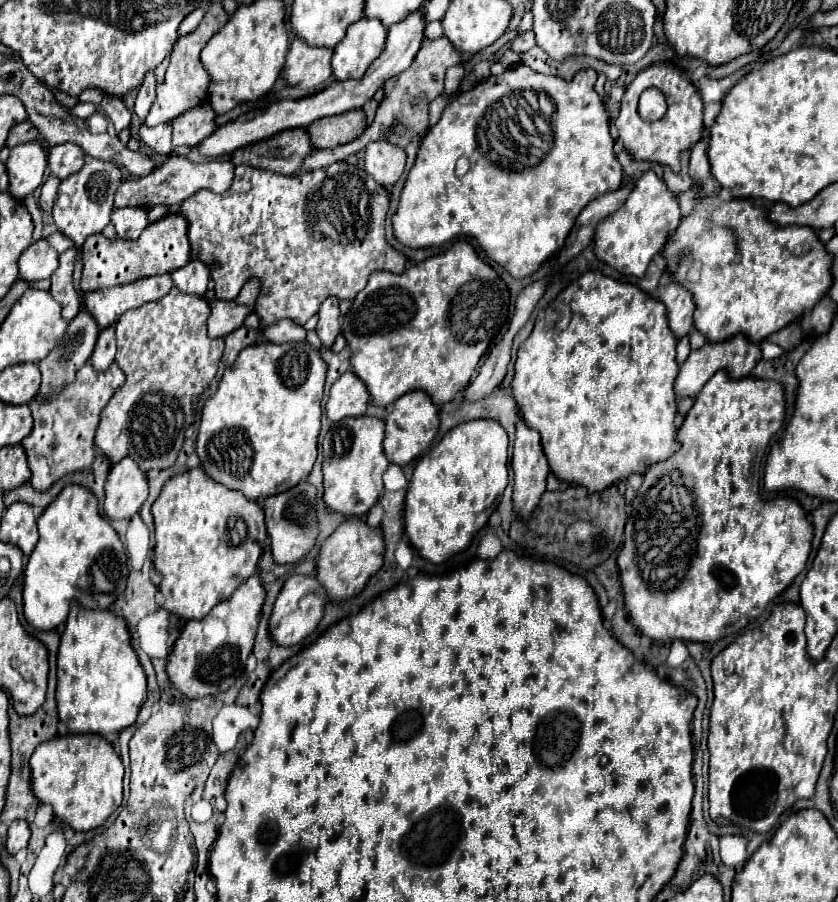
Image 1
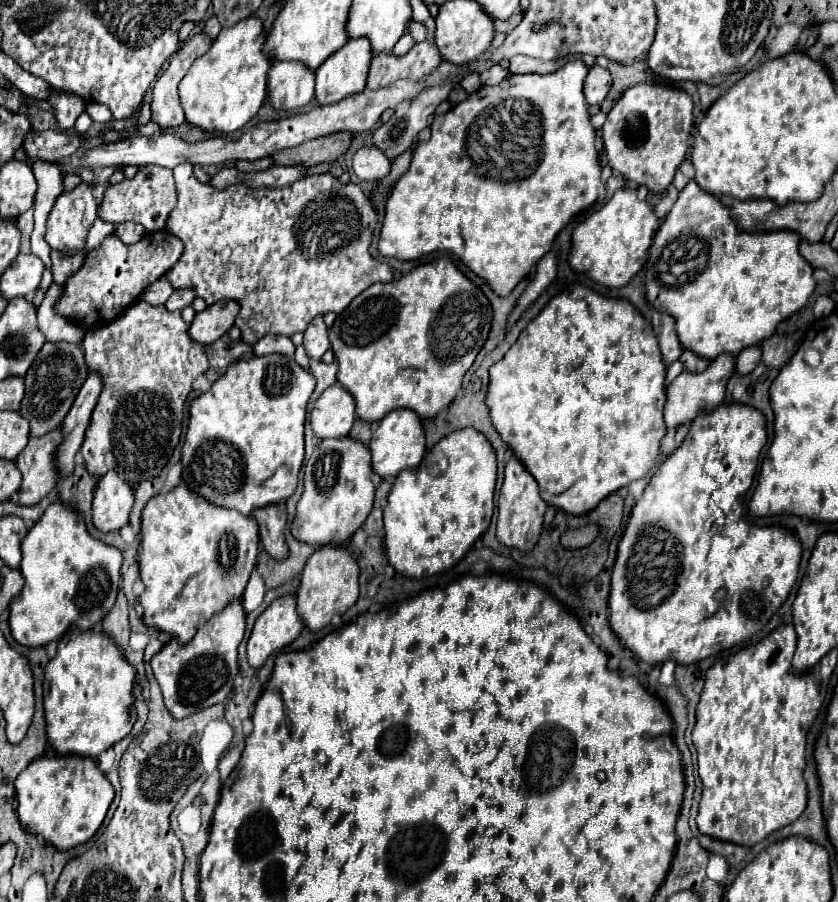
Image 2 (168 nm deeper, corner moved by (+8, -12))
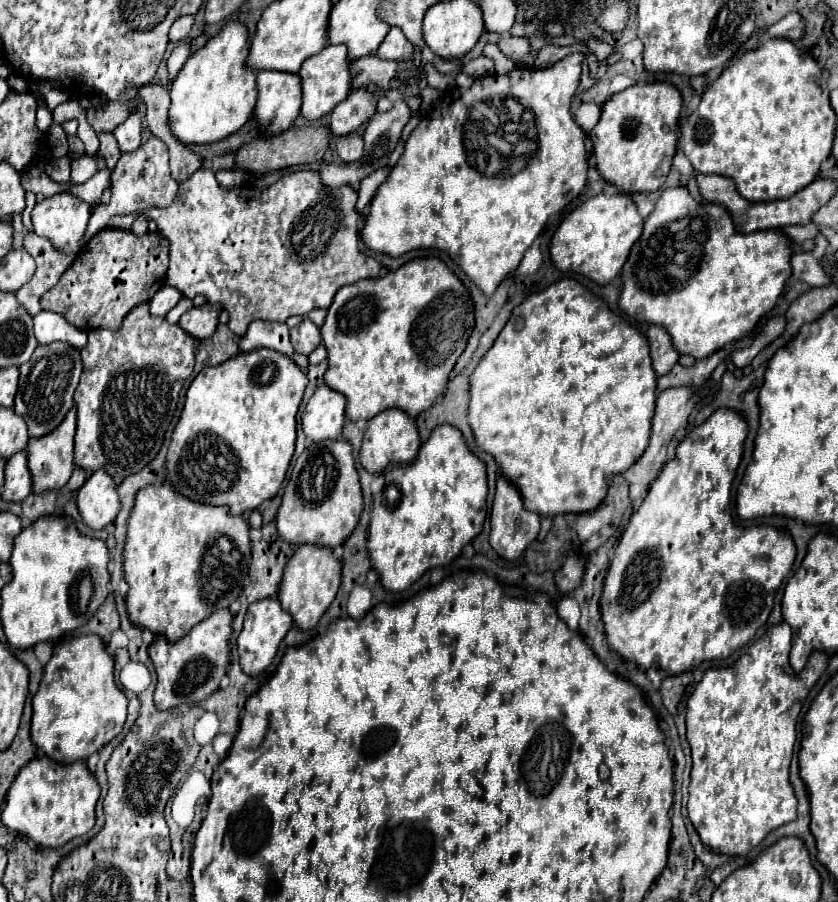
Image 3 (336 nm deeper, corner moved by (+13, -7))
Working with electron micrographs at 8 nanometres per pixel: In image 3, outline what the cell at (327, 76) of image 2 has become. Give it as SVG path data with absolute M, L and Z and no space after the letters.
M344 44L338 46L328 46L320 54L310 56L302 68L300 68L300 78L302 78L302 116L308 120L318 120L324 114L334 108L334 104L342 102L350 94L350 58L346 52Z

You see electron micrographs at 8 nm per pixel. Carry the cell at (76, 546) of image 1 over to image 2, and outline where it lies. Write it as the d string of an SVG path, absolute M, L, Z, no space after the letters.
M53 503L43 513L43 517L33 525L33 529L29 529L21 549L23 549L23 561L19 565L19 571L25 579L25 585L19 597L11 601L11 615L9 615L9 627L15 641L27 647L43 647L51 641L61 639L63 633L71 627L83 631L95 629L101 623L101 619L111 611L119 591L121 553L117 547L105 545L99 539L91 537L87 533L81 513L75 513L71 507Z

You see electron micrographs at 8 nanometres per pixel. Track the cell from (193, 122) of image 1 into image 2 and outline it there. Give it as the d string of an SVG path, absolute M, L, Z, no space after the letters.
M191 163L177 165L173 175L177 181L179 203L167 219L167 229L183 241L185 249L165 277L175 289L193 289L207 305L221 299L237 301L241 307L237 327L241 329L241 339L249 345L269 333L293 335L305 331L313 317L331 311L341 313L353 297L367 289L367 285L377 281L389 283L393 279L389 265L379 263L369 255L377 213L369 197L363 195L355 183L343 185L337 177L323 173L299 179L289 187L251 189L245 185L231 185L227 189L215 189L197 180Z

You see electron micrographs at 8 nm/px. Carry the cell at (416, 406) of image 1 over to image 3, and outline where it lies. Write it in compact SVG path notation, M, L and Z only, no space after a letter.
M388 408L368 422L362 450L360 450L360 464L372 474L380 474L388 464L414 462L418 456L418 450L420 450L420 436L418 436L416 422L400 408Z

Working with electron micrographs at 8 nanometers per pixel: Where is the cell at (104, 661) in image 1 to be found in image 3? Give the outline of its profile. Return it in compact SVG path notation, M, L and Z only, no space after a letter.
M76 636L54 646L50 662L44 666L44 676L38 694L32 700L32 730L30 736L38 748L42 748L50 758L60 764L72 764L76 760L86 760L90 754L98 752L104 744L122 732L126 722L128 700L114 682L114 658L106 652L100 636Z

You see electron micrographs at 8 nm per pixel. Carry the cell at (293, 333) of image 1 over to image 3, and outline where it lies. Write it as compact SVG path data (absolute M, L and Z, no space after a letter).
M264 320L250 324L248 332L240 338L240 350L250 352L256 348L270 348L276 352L284 352L286 356L292 356L294 348L290 344L288 326L278 322L264 322Z

